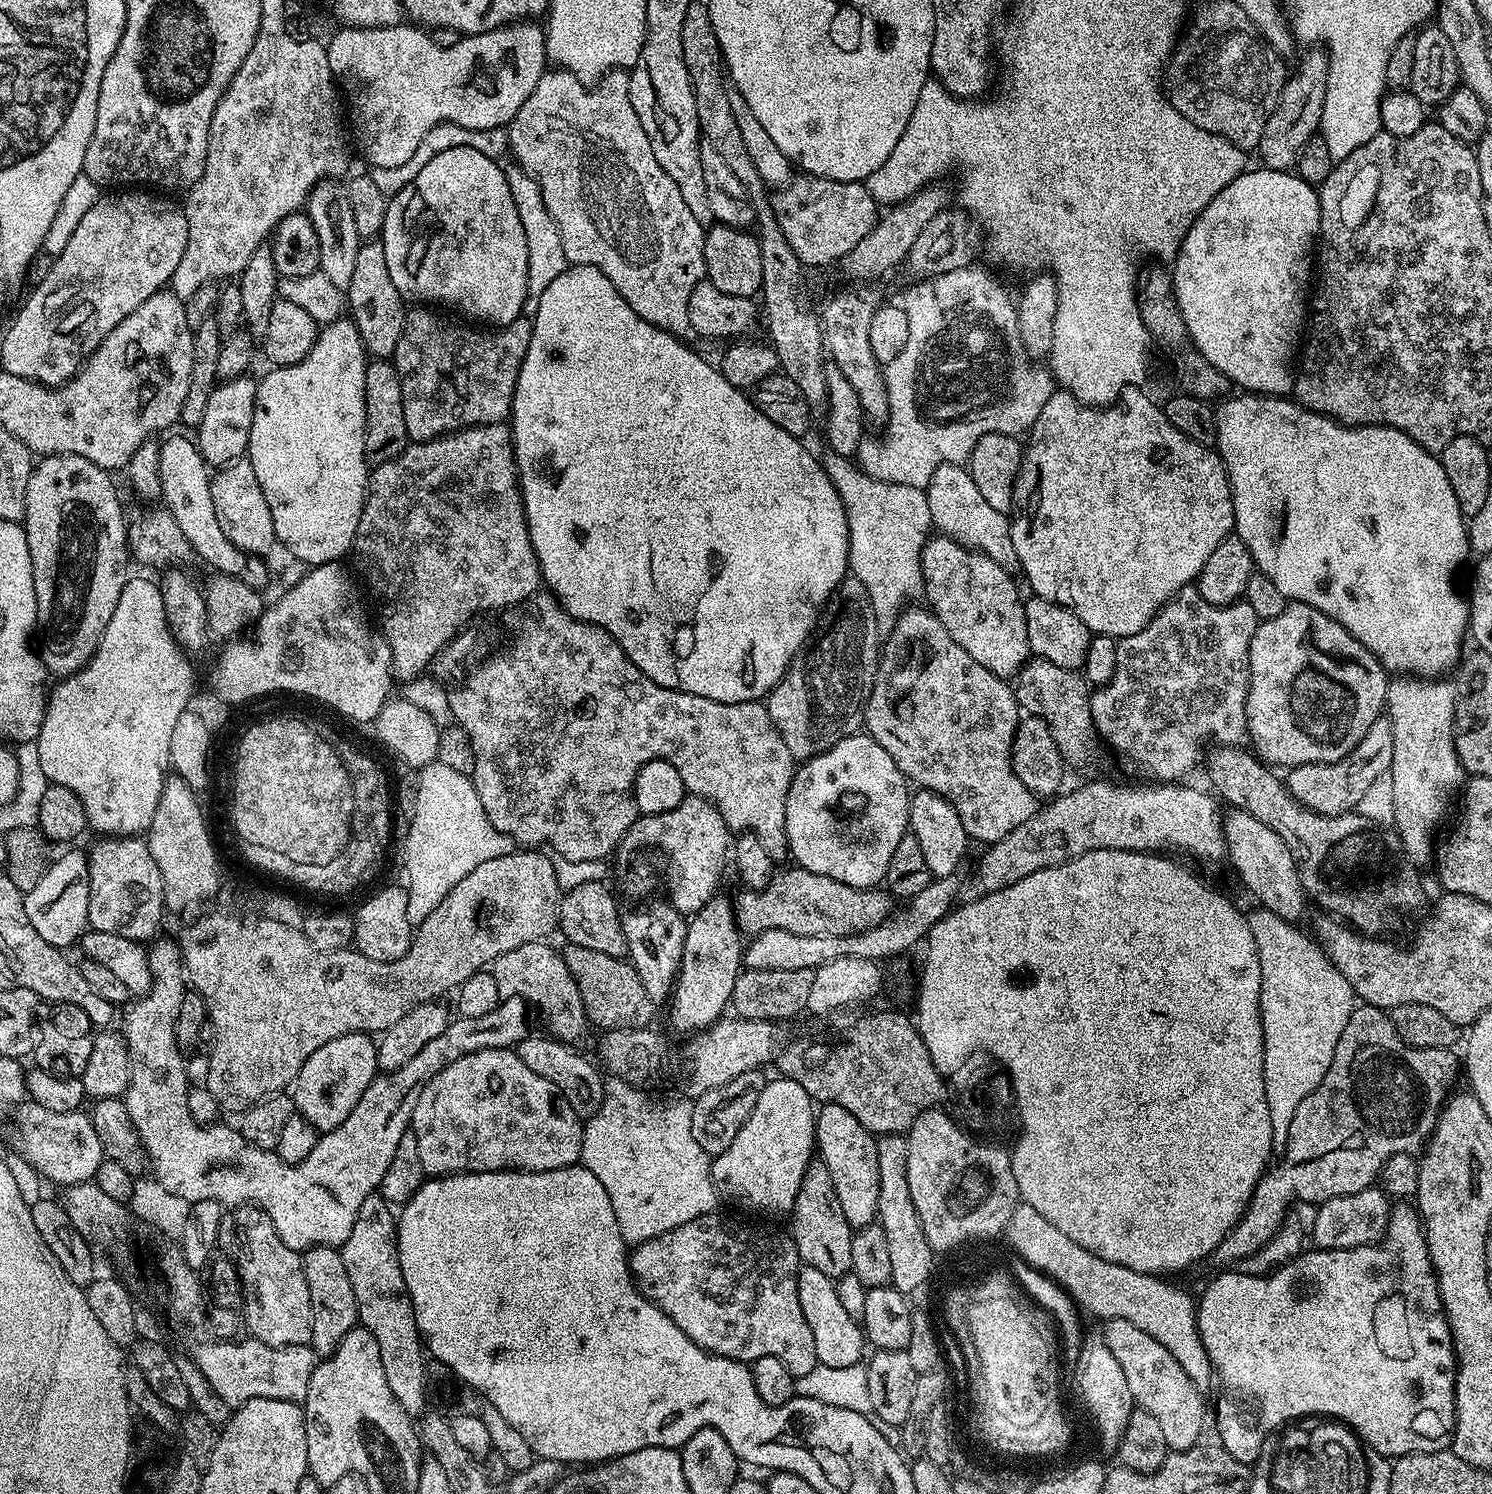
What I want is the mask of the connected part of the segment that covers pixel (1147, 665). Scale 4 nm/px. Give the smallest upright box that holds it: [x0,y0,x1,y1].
[1090,586,1257,782]

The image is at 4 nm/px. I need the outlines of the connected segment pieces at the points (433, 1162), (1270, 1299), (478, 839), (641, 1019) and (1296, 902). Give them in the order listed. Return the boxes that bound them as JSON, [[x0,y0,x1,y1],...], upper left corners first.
[[410,1048,584,1178],[1196,1203,1456,1458],[404,762,518,926],[562,944,654,1030],[1222,808,1306,921]]

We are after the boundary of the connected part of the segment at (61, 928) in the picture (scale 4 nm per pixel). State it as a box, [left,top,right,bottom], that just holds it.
[24,851,90,950]

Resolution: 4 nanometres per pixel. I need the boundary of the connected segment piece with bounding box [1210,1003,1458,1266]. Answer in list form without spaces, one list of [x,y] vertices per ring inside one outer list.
[[[1366,1003],[1353,1008],[1350,1022],[1346,1022],[1346,1030],[1342,1030],[1342,1038],[1338,1038],[1338,1046],[1334,1046],[1334,1062],[1330,1062],[1326,1078],[1314,1094],[1309,1094],[1298,1105],[1294,1122],[1290,1122],[1286,1150],[1279,1157],[1280,1165],[1261,1176],[1244,1215],[1212,1253],[1211,1263],[1232,1266],[1235,1260],[1247,1261],[1249,1256],[1272,1240],[1275,1232],[1279,1232],[1286,1219],[1284,1211],[1296,1199],[1319,1206],[1335,1196],[1358,1194],[1358,1190],[1366,1190],[1377,1183],[1386,1158],[1394,1158],[1394,1154],[1403,1152],[1419,1153],[1436,1129],[1440,1110],[1453,1091],[1456,1064],[1458,1068],[1455,1051],[1447,1048],[1410,1048],[1404,1044],[1385,1009]]]

